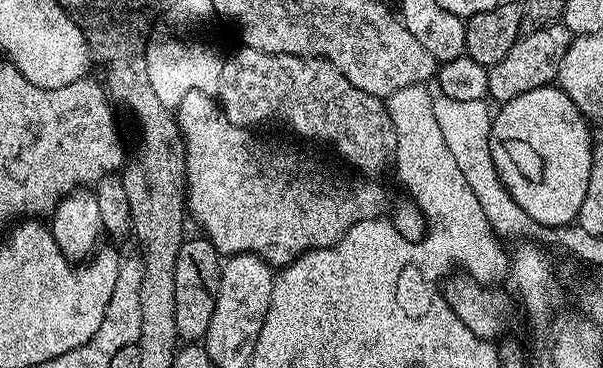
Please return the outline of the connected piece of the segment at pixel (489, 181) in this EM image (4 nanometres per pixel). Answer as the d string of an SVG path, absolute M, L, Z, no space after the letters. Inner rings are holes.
M437 86L431 89L431 105L434 109L434 118L441 127L442 138L458 165L458 170L465 175L470 190L477 195L481 203L482 212L487 222L494 230L496 236L502 240L521 241L532 240L544 247L561 248L572 254L572 244L564 240L564 232L583 232L584 228L579 224L564 225L562 227L543 226L540 222L534 222L532 218L513 200L505 186L501 176L497 172L493 155L490 154L489 134L492 129L492 110L489 110L485 99L483 100L454 100L446 96Z

